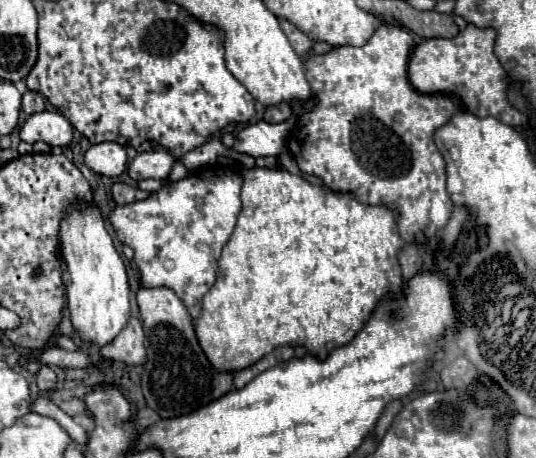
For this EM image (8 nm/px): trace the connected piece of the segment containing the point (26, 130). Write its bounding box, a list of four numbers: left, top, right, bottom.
[19,110,73,146]

